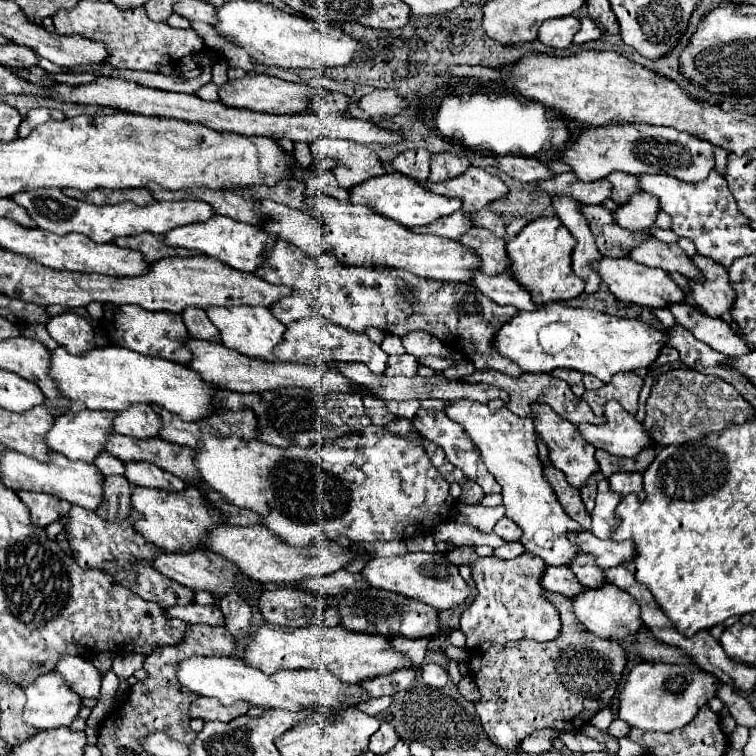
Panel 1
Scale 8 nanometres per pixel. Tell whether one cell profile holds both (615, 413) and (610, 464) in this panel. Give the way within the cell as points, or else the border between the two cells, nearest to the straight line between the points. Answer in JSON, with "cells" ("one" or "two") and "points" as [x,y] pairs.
{"cells":"two","points":[[596,449],[606,450],[609,454],[613,454],[613,456],[636,458],[646,449],[657,448]]}

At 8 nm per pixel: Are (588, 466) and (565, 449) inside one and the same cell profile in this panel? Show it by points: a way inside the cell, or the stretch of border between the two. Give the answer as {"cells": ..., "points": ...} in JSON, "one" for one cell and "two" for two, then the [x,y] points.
{"cells":"one","points":[[583,458]]}

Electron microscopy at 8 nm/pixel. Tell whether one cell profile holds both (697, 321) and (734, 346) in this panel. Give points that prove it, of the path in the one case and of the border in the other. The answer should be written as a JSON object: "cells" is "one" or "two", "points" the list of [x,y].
{"cells":"one","points":[[726,344]]}

